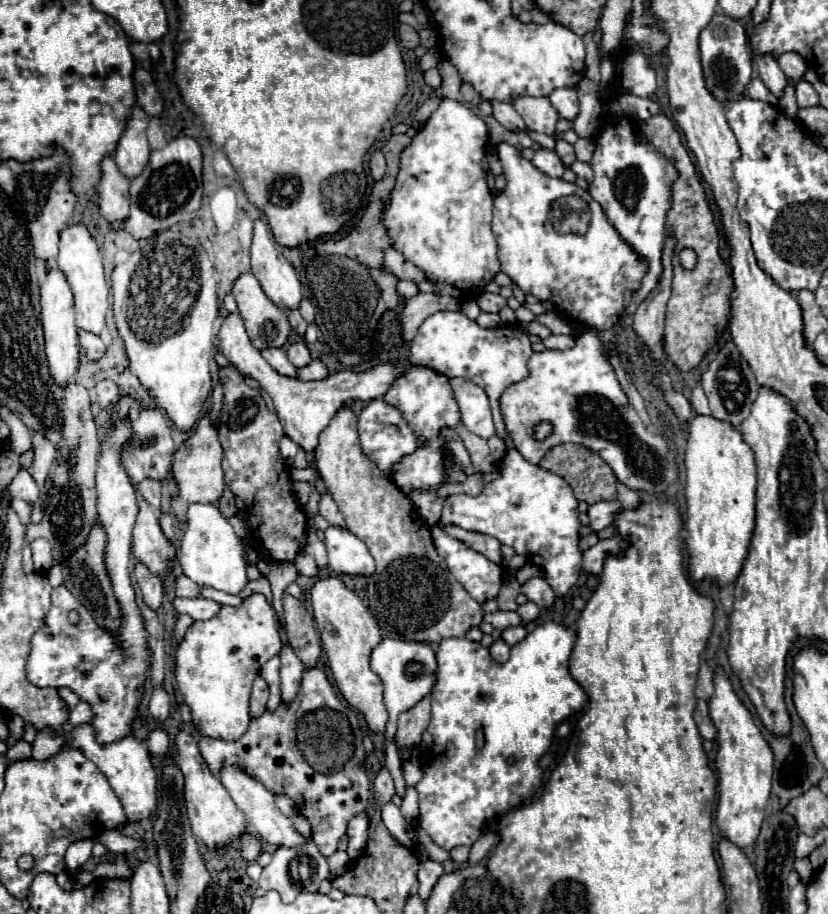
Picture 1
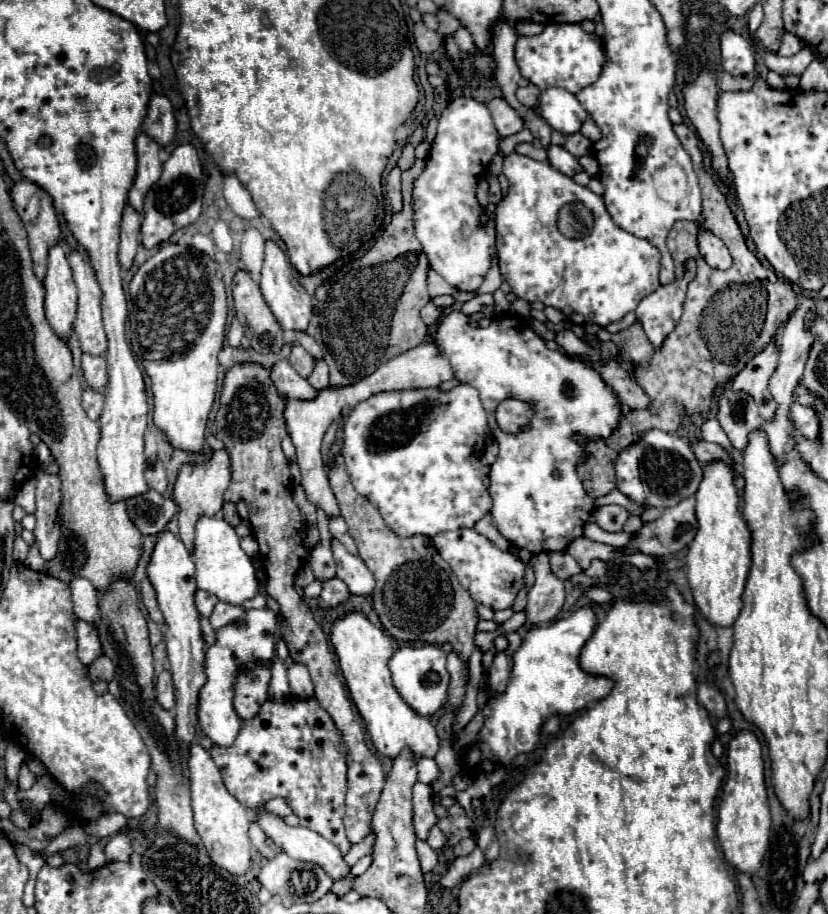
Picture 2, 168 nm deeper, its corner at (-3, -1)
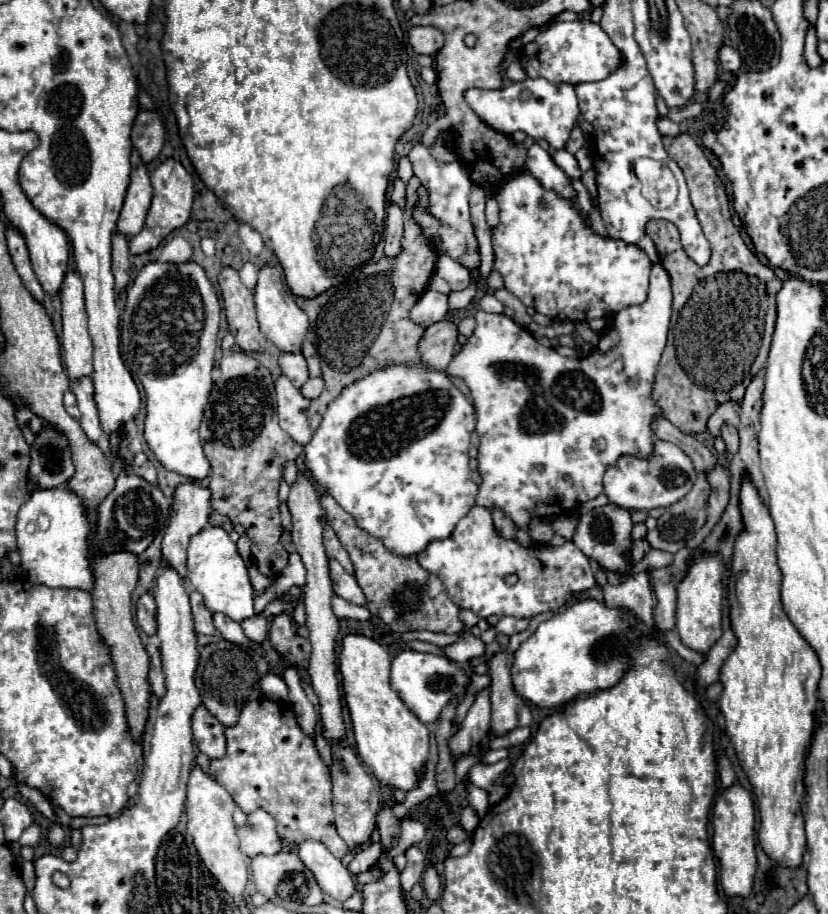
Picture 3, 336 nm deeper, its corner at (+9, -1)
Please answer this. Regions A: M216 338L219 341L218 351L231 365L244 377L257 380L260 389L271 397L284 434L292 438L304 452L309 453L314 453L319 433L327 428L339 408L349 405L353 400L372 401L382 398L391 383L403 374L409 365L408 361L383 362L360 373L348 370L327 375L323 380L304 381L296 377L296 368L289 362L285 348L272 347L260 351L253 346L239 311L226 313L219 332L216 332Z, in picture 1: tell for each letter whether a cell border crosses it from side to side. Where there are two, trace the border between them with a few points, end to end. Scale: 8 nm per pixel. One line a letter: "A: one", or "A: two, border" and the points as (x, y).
A: two, border (261, 351), (262, 357), (280, 373), (296, 377)

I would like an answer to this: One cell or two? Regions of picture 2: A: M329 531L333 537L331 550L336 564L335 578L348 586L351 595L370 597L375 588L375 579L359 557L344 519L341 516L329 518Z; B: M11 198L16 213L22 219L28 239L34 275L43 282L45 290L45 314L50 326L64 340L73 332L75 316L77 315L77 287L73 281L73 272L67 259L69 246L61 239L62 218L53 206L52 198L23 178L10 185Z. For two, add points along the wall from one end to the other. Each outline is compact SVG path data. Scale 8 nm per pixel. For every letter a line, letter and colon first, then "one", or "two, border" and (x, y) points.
A: two, border (333, 538), (336, 538), (352, 554), (358, 556)
B: two, border (61, 240), (54, 243), (46, 252), (46, 270), (43, 281)

